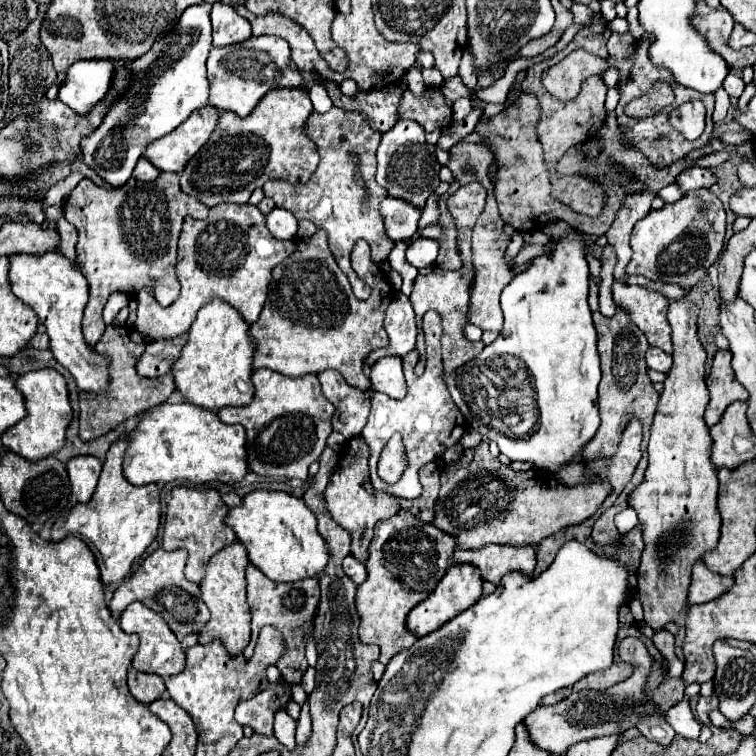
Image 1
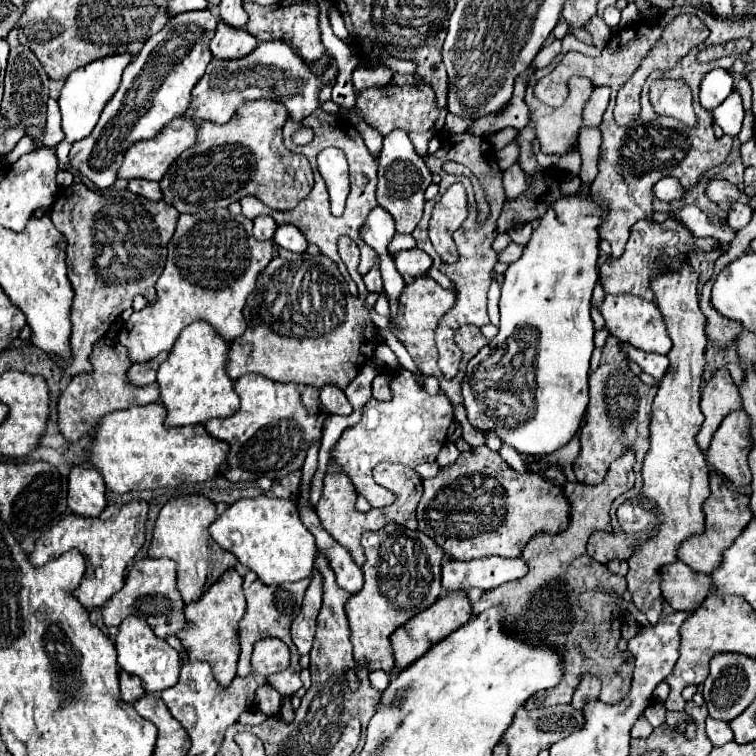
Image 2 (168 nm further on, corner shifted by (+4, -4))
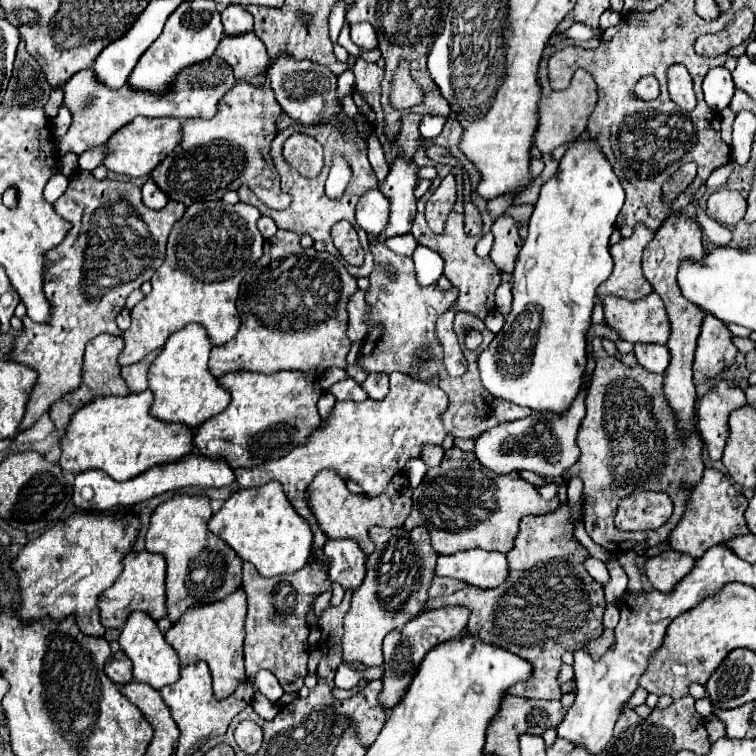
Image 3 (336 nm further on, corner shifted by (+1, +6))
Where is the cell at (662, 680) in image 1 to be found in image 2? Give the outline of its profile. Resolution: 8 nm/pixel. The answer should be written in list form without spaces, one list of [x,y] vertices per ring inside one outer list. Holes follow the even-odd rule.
[[[633,451],[619,457],[611,465],[603,483],[599,485],[587,485],[579,481],[567,483],[563,491],[573,505],[571,523],[567,531],[559,535],[535,535],[521,555],[529,565],[529,573],[517,581],[505,583],[497,589],[483,593],[481,601],[473,605],[473,613],[481,613],[491,605],[501,603],[505,609],[505,629],[511,635],[525,641],[529,639],[531,643],[557,645],[565,653],[565,677],[557,687],[547,691],[545,699],[549,705],[571,703],[571,697],[577,685],[581,683],[581,677],[587,673],[601,679],[601,701],[619,703],[625,695],[629,695],[633,679],[633,661],[629,661],[617,649],[623,627],[623,615],[619,611],[619,605],[623,603],[623,591],[627,591],[627,583],[625,577],[611,573],[605,565],[599,565],[595,559],[591,559],[585,551],[585,545],[593,531],[613,532],[609,507],[615,497],[631,489],[631,485],[635,483],[633,461]],[[583,637],[589,637],[585,641],[585,647]]]

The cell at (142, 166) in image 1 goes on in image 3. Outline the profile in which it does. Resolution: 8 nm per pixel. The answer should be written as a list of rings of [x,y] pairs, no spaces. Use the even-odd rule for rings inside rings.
[[[148,179],[148,183],[142,187],[142,201],[148,209],[162,209],[168,203],[168,197],[164,197],[164,193],[154,185],[154,181]]]

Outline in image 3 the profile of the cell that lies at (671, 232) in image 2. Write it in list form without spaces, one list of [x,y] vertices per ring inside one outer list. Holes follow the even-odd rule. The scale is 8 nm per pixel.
[[[642,223],[634,227],[634,233],[628,239],[620,239],[610,247],[610,255],[614,259],[612,275],[598,287],[598,297],[614,295],[628,301],[638,301],[650,293],[650,283],[642,275],[642,251],[648,241],[654,237],[650,229]]]

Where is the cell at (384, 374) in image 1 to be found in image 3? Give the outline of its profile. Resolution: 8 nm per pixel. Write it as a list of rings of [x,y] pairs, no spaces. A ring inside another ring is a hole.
[[[372,373],[372,375],[368,375],[366,381],[362,383],[362,389],[374,401],[384,399],[388,395],[388,375],[384,375],[384,373]]]

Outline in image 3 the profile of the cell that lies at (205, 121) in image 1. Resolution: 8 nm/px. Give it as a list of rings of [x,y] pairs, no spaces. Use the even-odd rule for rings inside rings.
[[[136,117],[122,129],[118,129],[106,143],[104,167],[114,173],[122,173],[128,177],[148,175],[178,143],[180,143],[180,119],[148,119]]]

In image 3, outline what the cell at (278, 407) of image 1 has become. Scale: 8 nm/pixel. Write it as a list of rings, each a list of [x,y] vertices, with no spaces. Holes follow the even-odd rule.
[[[234,371],[222,375],[218,383],[230,393],[230,405],[198,427],[194,447],[206,457],[224,457],[232,469],[274,461],[296,445],[302,445],[320,425],[316,401],[322,395],[322,387],[314,375],[296,371],[280,371],[272,375]]]

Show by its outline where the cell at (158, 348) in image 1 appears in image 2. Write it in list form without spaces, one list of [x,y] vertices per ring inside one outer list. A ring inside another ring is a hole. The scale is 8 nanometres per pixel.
[[[167,351],[165,353],[159,353],[155,359],[151,359],[151,361],[145,361],[145,363],[133,363],[131,365],[131,369],[127,371],[127,377],[129,377],[129,381],[131,383],[135,383],[135,385],[149,385],[149,383],[153,383],[155,381],[155,375],[157,375],[157,369],[159,369],[159,365],[167,359]]]

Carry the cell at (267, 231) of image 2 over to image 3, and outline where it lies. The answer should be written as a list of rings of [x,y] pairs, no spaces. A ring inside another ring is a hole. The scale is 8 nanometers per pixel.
[[[260,217],[260,221],[258,221],[258,229],[260,229],[260,233],[262,233],[264,239],[270,239],[270,237],[278,231],[276,223],[274,223],[270,217]]]

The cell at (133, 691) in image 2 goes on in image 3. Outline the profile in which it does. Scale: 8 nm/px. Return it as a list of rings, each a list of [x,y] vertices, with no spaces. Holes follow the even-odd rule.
[[[122,651],[112,653],[112,661],[106,663],[106,675],[116,683],[116,685],[126,685],[132,681],[132,661]]]

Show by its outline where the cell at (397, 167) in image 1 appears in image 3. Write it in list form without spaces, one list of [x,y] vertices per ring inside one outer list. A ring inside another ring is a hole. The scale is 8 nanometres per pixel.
[[[398,157],[386,181],[380,185],[380,191],[390,201],[390,217],[386,229],[376,241],[410,233],[416,215],[416,197],[414,197],[414,187],[418,183],[416,171],[418,167],[414,163],[406,163],[402,157]]]

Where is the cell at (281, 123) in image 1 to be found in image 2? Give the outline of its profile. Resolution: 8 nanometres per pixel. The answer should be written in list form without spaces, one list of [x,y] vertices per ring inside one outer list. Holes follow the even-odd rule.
[[[257,99],[239,107],[237,115],[225,125],[203,121],[197,129],[195,145],[179,155],[161,179],[163,199],[179,213],[223,209],[233,201],[241,201],[245,195],[261,199],[271,209],[293,209],[309,195],[313,171],[303,155],[285,147],[281,127],[287,119],[285,105]]]

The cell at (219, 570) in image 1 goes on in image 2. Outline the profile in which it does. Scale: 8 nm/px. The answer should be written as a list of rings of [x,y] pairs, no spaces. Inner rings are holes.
[[[235,569],[225,571],[209,591],[205,591],[205,597],[201,597],[197,603],[189,603],[185,607],[185,617],[189,625],[177,633],[185,647],[183,661],[207,661],[213,667],[215,679],[227,687],[231,679],[235,677],[237,659],[239,659],[239,635],[237,635],[237,623],[241,621],[245,613],[245,597],[243,597],[243,579]]]

